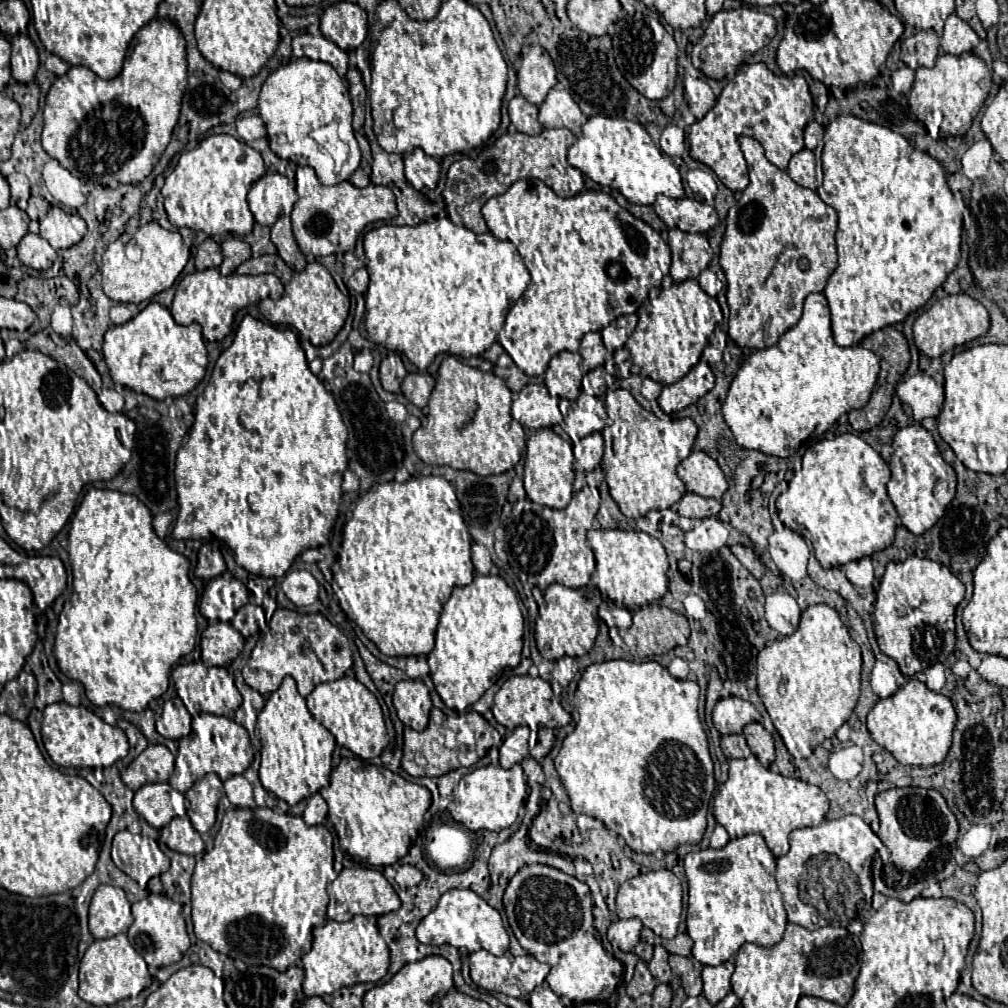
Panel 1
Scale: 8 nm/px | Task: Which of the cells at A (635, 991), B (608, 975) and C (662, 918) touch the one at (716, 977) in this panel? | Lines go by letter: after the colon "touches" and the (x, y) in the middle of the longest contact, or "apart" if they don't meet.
A: apart
B: apart
C: apart

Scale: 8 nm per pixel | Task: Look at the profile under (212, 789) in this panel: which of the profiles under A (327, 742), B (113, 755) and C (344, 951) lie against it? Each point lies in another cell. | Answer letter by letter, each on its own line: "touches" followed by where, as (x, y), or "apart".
A: apart
B: apart
C: apart

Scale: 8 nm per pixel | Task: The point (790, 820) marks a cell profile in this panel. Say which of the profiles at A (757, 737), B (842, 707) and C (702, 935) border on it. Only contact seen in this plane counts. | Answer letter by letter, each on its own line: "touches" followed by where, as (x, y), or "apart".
A: touches (758, 760)
B: apart
C: touches (762, 837)

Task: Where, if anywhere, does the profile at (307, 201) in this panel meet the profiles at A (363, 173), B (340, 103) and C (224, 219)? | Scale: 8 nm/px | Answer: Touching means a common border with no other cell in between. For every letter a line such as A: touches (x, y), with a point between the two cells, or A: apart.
A: touches (356, 186)
B: touches (318, 176)
C: apart

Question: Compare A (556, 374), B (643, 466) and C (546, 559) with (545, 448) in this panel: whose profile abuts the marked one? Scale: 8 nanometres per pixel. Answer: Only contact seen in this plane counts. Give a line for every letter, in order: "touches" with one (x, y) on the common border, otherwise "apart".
A: apart
B: apart
C: touches (547, 505)

